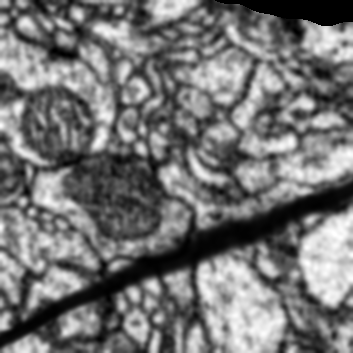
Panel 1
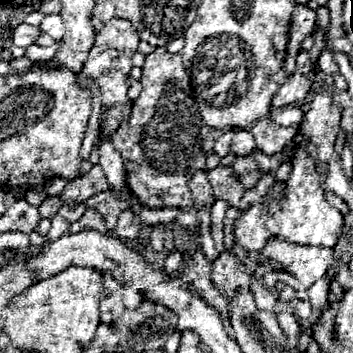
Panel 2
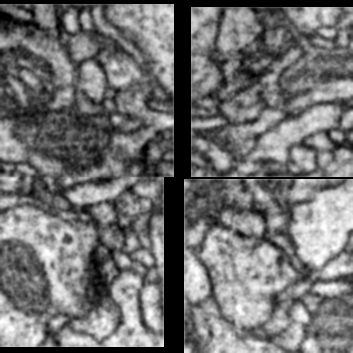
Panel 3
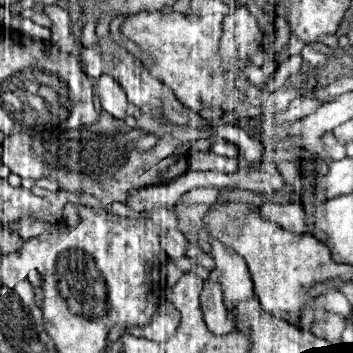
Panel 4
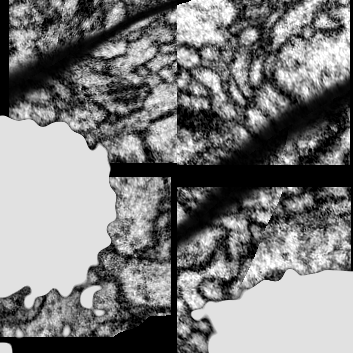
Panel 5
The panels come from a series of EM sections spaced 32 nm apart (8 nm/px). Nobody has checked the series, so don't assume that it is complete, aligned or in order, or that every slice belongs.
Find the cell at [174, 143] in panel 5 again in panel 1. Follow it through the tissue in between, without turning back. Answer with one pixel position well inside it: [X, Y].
[329, 262]

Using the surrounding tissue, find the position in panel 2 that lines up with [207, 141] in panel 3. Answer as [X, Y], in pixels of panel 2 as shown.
[189, 249]

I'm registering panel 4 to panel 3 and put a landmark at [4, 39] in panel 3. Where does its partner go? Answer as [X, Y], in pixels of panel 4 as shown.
[21, 57]

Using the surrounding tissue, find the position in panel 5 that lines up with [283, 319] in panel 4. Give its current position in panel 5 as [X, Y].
[142, 258]

